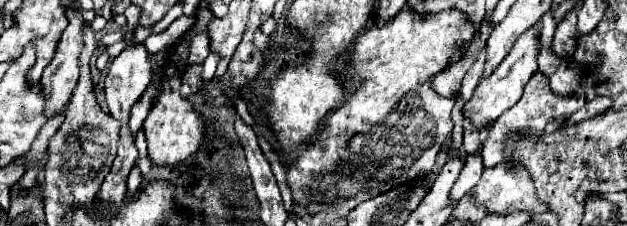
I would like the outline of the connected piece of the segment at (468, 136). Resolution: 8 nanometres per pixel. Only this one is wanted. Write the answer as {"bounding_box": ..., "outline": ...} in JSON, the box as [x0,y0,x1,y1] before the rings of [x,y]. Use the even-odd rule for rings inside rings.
{"bounding_box":[463,117,480,155],"outline":[[[464,117],[463,127],[463,145],[466,153],[468,155],[478,153],[478,151],[480,151],[479,130],[476,129],[471,121],[466,117]]]}

